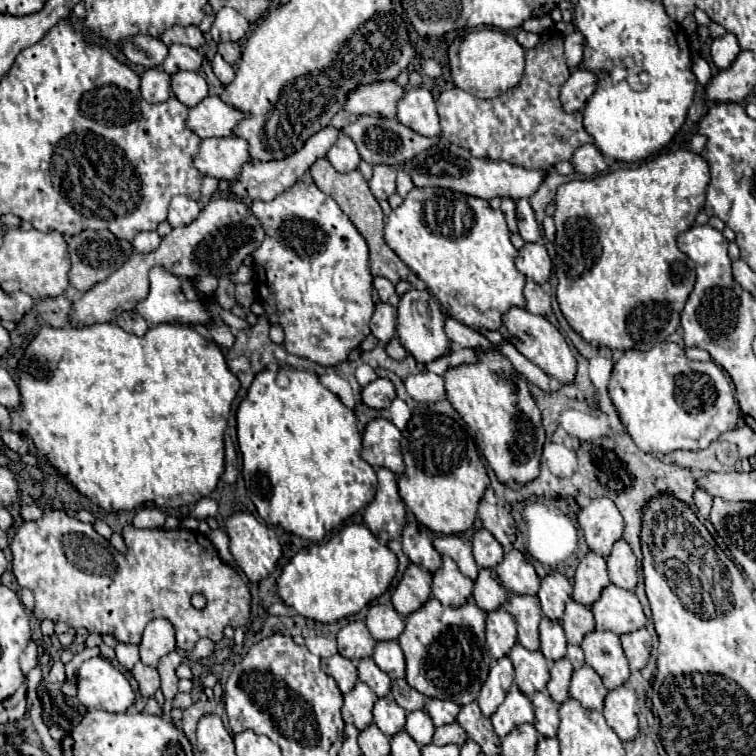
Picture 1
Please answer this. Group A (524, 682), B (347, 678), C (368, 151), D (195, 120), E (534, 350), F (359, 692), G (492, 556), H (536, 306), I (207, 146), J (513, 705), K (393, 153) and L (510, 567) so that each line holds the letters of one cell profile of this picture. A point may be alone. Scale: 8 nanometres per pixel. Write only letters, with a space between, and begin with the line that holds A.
A
B
C K
D
E
F
G
H
I
J
L

